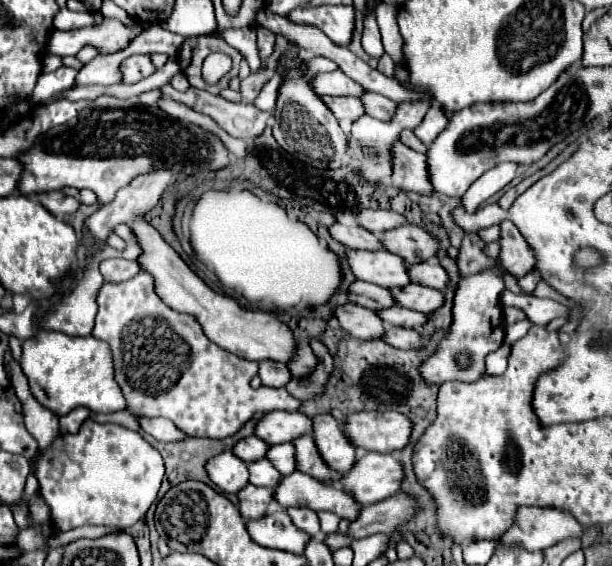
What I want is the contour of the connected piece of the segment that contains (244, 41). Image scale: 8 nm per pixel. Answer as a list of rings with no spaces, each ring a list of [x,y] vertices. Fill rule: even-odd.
[[[255,26],[227,28],[227,30],[221,30],[221,32],[213,32],[213,34],[221,36],[221,40],[225,40],[235,50],[239,50],[247,58],[251,70],[259,70],[261,60],[257,56],[257,46],[255,46]]]

